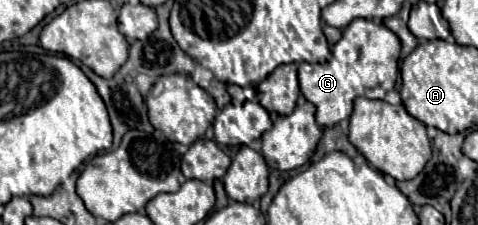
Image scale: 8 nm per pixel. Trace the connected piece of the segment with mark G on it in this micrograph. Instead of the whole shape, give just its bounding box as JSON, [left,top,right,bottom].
[296,19,401,127]

